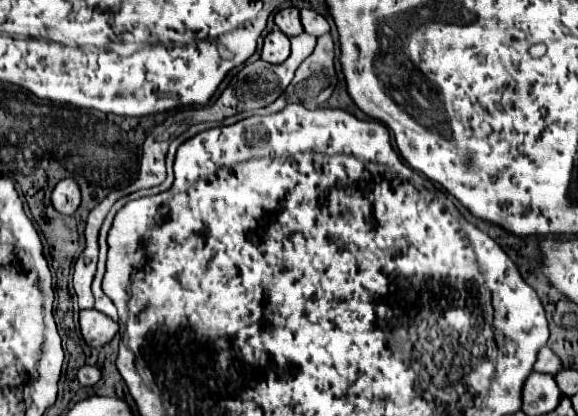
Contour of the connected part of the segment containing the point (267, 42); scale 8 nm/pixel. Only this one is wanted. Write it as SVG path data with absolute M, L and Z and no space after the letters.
M279 28L271 30L263 40L261 58L271 64L281 64L287 60L287 56L289 56L289 38Z

